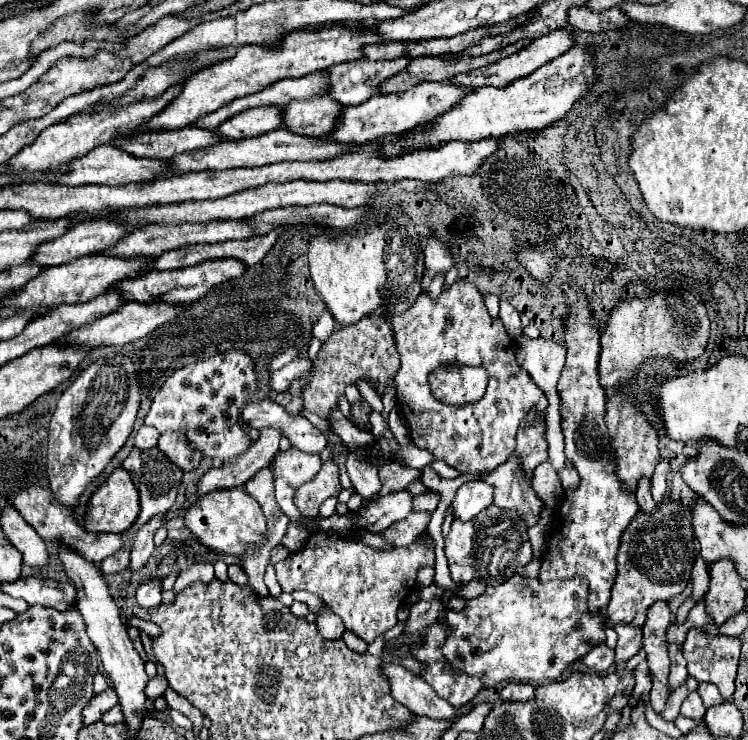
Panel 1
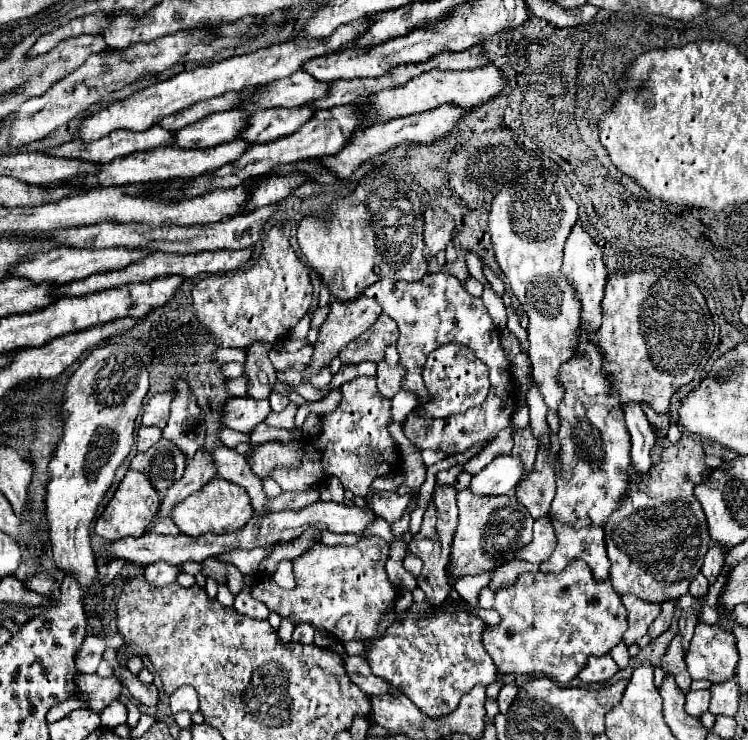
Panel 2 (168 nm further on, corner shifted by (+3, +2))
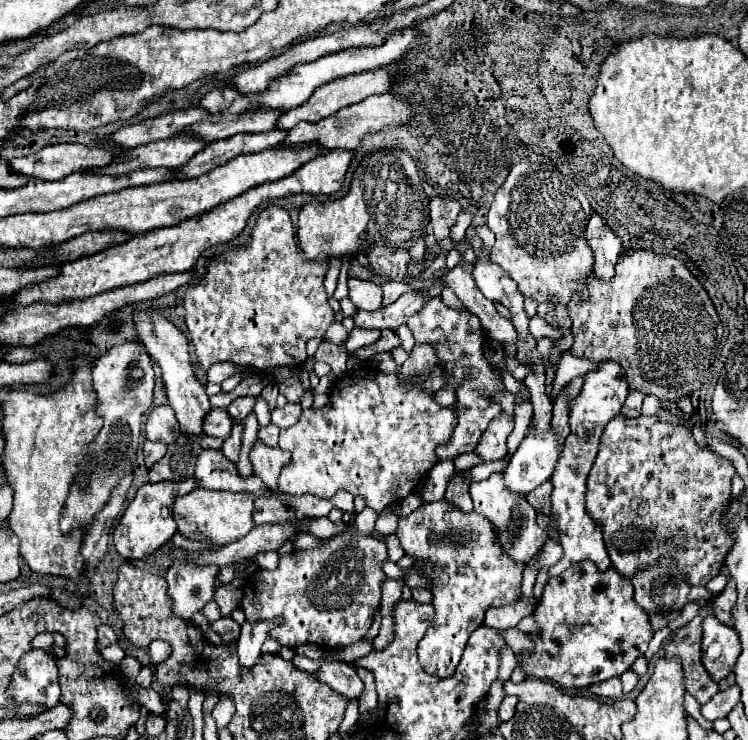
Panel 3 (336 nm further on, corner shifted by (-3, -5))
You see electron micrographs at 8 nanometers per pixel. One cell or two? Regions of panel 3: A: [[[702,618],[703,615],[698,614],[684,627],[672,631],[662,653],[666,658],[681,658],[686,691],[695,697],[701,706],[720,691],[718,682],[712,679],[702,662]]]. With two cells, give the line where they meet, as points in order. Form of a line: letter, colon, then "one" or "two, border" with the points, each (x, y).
A: one

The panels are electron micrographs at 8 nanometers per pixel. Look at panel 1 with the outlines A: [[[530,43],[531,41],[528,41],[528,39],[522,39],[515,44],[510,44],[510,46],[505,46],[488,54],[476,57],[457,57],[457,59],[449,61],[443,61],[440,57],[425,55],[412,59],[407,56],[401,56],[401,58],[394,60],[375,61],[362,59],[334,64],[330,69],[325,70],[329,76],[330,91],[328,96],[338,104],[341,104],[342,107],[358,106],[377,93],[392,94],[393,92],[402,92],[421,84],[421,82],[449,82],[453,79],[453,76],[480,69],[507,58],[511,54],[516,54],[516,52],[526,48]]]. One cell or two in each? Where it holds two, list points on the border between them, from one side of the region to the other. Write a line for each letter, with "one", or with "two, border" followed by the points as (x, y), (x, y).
A: two, border (411, 59), (402, 70), (388, 76), (378, 86), (379, 92)

